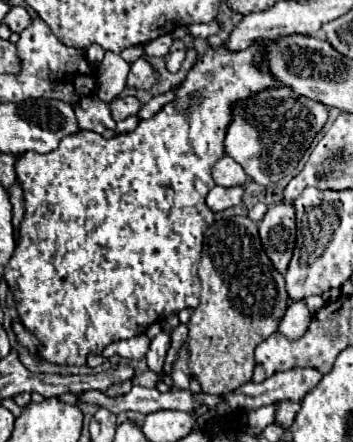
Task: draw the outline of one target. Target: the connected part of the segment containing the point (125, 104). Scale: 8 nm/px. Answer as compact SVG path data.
M116 97L110 103L110 113L114 121L124 121L130 115L136 115L140 111L140 103L136 97Z

